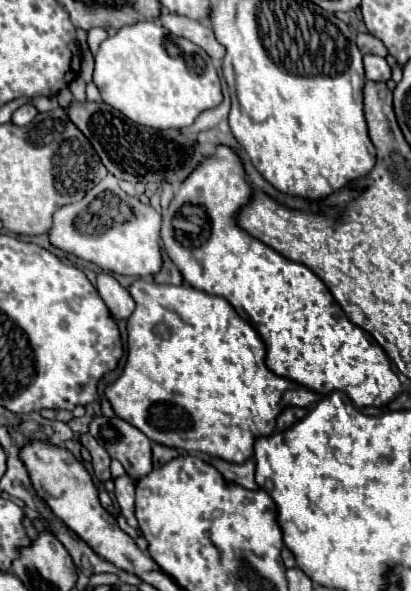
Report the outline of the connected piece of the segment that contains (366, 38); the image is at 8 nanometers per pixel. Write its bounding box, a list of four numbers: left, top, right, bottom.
[356,33,390,57]

